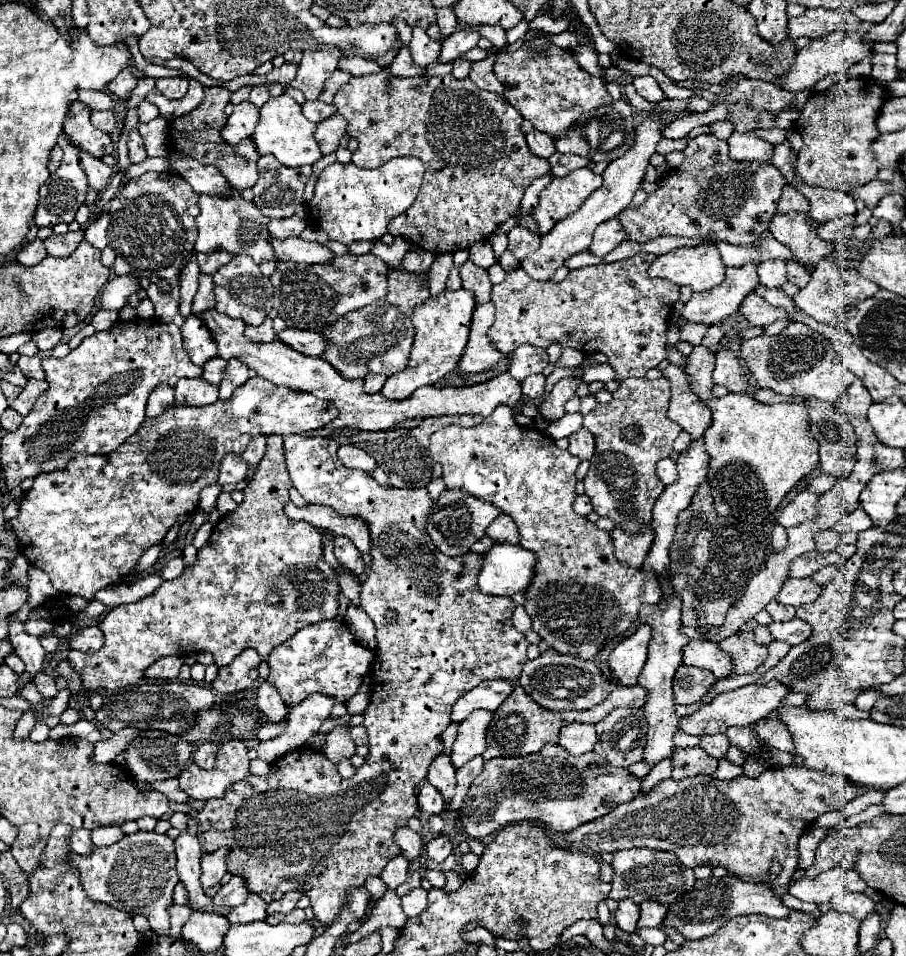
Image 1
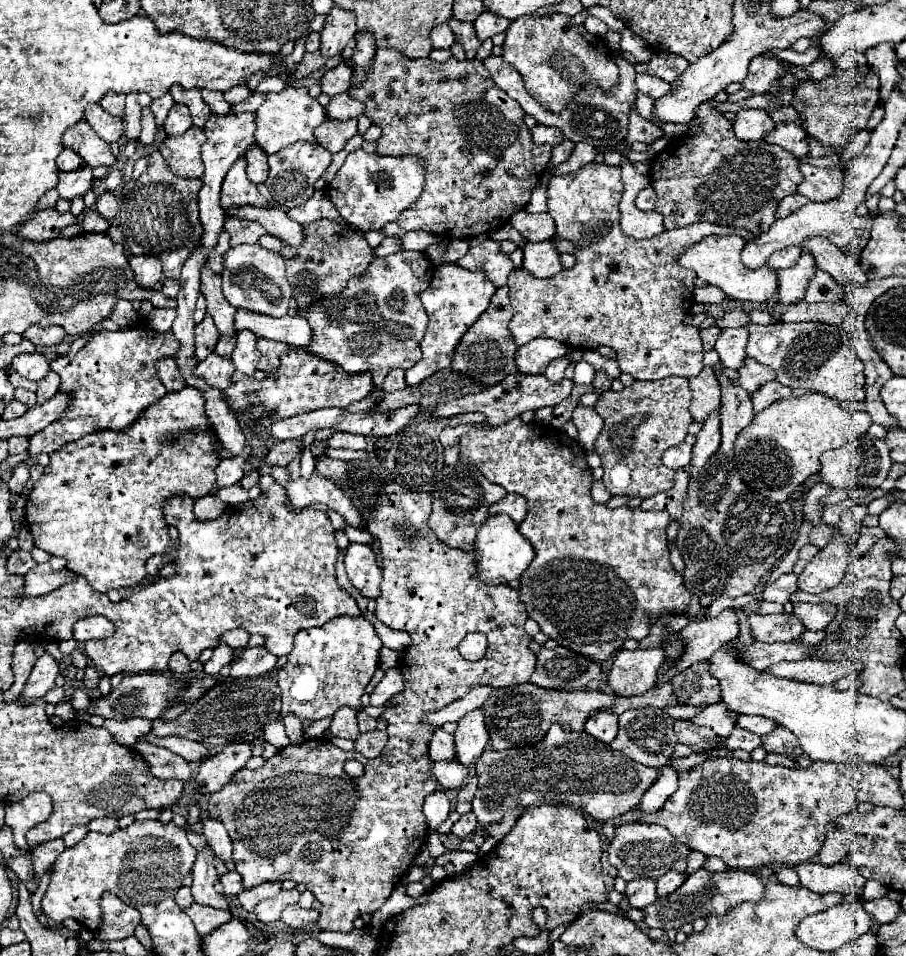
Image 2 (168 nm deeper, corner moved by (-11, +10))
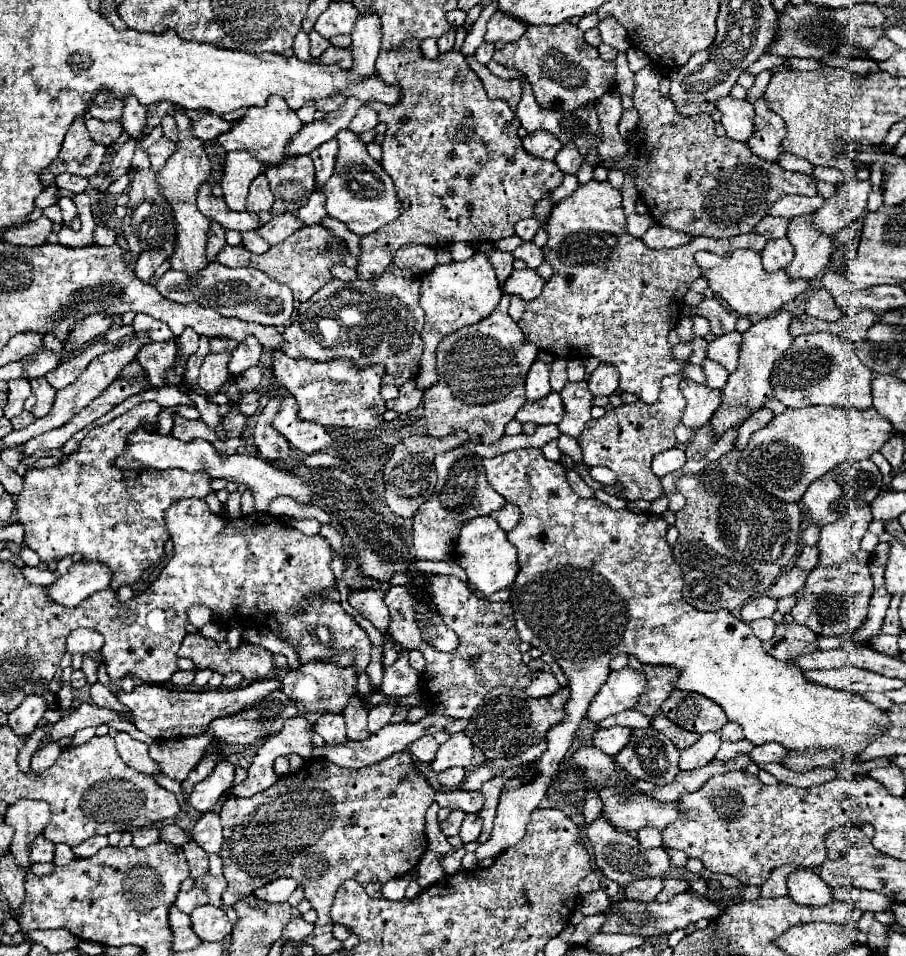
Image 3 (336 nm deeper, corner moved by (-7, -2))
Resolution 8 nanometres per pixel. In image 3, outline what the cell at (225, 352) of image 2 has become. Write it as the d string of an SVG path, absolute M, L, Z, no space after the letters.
M213 338L213 340L209 340L211 352L233 352L235 346L237 346L237 342L231 340L231 338Z

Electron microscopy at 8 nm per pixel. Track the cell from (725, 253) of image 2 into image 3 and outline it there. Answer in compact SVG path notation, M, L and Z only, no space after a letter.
M699 250L695 254L695 260L701 266L703 276L709 280L709 288L721 300L725 300L737 316L767 318L767 316L779 312L787 302L791 302L797 296L811 290L811 286L813 286L811 282L807 282L803 278L793 280L785 272L785 268L775 270L775 272L767 272L761 266L761 256L755 250L735 250L735 252L729 252L725 256Z

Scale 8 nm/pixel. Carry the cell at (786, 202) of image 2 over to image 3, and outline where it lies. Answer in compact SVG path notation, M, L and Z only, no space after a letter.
M765 216L757 226L755 226L755 232L765 236L767 240L771 238L783 238L785 232L787 232L787 224L789 220L785 218L773 218L773 216Z

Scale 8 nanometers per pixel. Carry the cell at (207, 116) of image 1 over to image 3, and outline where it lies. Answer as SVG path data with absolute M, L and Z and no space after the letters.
M259 174L251 188L249 188L249 196L247 196L247 210L249 212L261 212L261 210L271 210L273 206L273 194L269 190L269 182L265 178L265 174Z

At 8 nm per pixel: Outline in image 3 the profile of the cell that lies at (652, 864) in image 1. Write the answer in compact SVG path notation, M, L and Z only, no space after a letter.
M599 816L597 820L589 822L583 826L583 832L587 836L587 840L593 846L593 858L597 868L611 880L615 880L619 886L627 886L635 880L641 878L649 878L649 876L661 876L669 870L671 860L667 856L667 852L663 848L653 848L653 850L643 850L639 846L639 840L623 830L617 830L611 826L609 820L605 820L605 816Z

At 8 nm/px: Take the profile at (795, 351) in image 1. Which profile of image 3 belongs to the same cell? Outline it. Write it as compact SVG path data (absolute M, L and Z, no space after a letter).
M827 332L797 336L791 348L785 350L783 356L775 360L771 372L773 396L781 400L787 408L825 404L825 406L869 410L871 380L873 380L873 372L861 364L855 346Z

